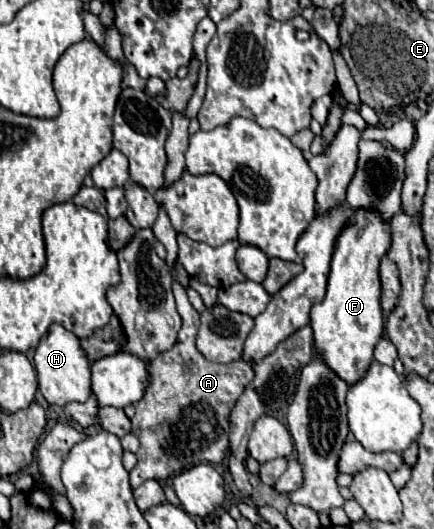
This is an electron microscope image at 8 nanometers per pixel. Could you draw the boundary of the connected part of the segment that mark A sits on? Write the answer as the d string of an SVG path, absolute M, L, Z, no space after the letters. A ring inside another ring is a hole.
M174 283L174 297L176 297L176 307L182 317L182 327L178 331L178 339L170 351L160 353L154 361L148 365L148 387L144 389L144 397L136 403L136 415L132 417L132 433L140 441L140 449L136 451L138 463L130 471L130 487L136 489L140 483L148 479L168 479L170 475L176 475L188 467L194 467L200 461L208 463L220 463L226 453L228 453L228 415L238 397L242 395L244 387L254 379L254 369L252 363L246 363L242 359L224 365L224 363L212 363L200 355L196 349L196 331L200 325L200 315L192 309L186 291Z

